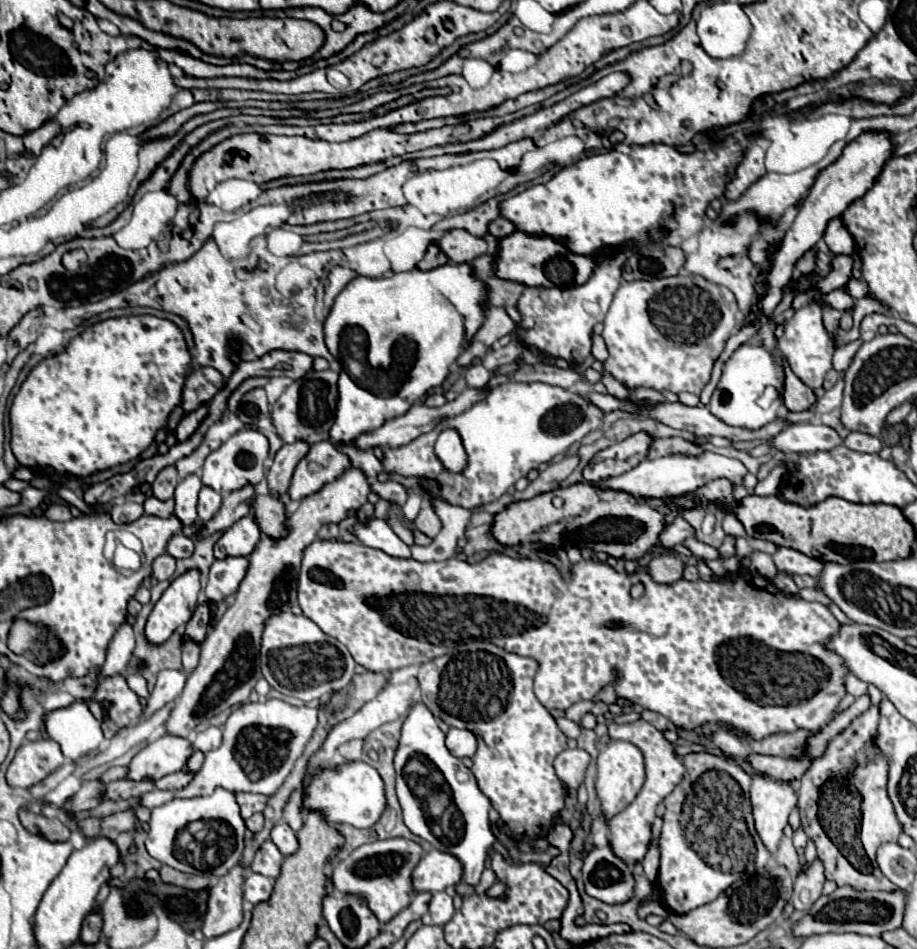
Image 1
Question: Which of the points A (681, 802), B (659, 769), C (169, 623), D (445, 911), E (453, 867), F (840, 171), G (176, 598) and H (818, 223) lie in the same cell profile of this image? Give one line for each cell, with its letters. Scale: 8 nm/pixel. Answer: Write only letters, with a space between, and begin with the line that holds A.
A
B
C G
D
E
F H

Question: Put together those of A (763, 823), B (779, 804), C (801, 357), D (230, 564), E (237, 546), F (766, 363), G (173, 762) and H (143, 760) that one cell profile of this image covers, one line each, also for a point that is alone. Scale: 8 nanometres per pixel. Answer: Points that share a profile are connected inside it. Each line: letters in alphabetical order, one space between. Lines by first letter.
A B
C
D
E
F
G H

